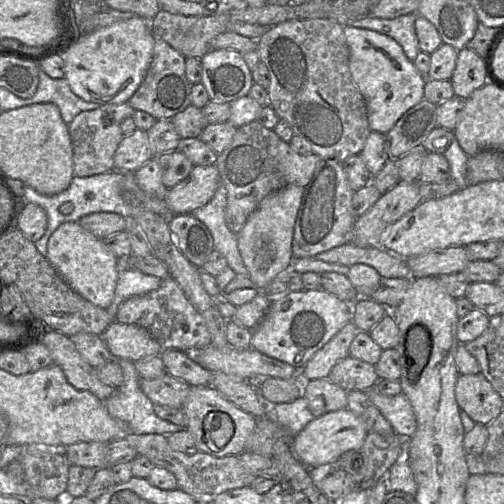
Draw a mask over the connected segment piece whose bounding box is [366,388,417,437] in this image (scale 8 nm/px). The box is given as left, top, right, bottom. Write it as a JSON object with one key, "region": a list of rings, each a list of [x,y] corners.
{"region":[[[374,388],[366,391],[373,405],[382,413],[399,436],[412,437],[417,429],[414,410],[409,400],[402,394],[385,396]]]}

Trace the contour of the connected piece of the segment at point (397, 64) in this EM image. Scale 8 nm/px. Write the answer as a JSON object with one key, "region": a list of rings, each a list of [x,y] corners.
{"region":[[[344,25],[343,32],[349,48],[349,70],[365,100],[369,128],[371,131],[386,134],[404,113],[424,99],[426,76],[421,75],[393,38],[373,30],[349,25]]]}

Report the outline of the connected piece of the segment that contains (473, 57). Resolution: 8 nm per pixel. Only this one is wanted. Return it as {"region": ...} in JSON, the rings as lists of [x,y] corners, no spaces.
{"region":[[[467,47],[459,50],[450,82],[456,97],[462,100],[469,98],[473,91],[487,83],[483,57]]]}

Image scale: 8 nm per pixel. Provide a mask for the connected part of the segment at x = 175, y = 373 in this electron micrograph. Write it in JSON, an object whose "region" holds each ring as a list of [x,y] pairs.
{"region":[[[163,349],[160,357],[171,376],[190,386],[211,386],[213,372],[203,368],[186,352],[176,349]]]}

